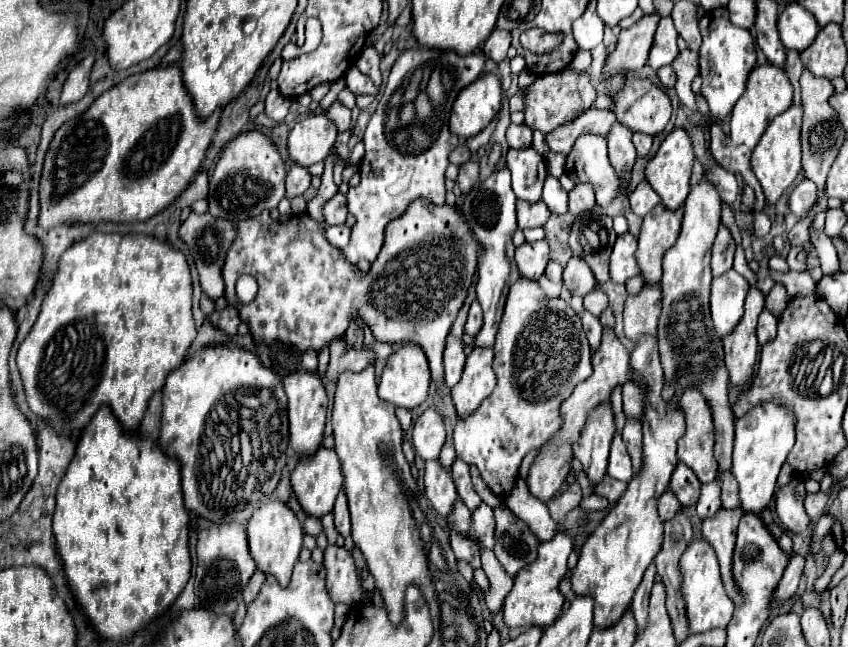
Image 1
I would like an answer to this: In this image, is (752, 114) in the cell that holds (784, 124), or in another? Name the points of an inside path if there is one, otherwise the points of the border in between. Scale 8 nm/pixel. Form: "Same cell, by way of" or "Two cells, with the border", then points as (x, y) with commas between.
Two cells, with the border (752, 171), (751, 157), (754, 148), (758, 145), (759, 139), (762, 138), (764, 132), (768, 129), (770, 122), (793, 105)

